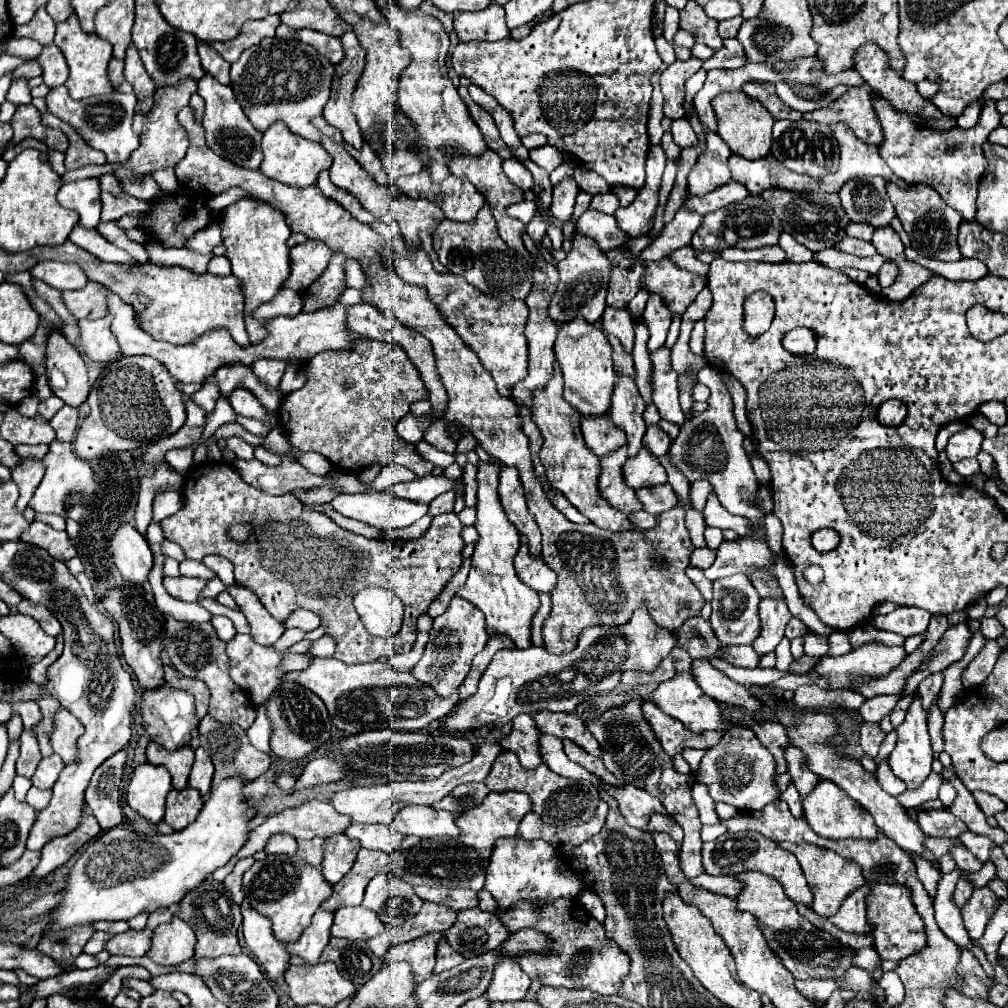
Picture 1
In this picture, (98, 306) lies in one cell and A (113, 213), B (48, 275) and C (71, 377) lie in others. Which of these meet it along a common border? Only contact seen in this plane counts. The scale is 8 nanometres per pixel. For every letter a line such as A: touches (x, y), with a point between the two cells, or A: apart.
A: apart
B: touches (76, 289)
C: apart

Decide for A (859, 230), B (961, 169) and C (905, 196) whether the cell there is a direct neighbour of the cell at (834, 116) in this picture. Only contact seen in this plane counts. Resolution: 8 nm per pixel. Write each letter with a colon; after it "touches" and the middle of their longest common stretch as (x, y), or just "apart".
A: apart
B: touches (878, 120)
C: apart

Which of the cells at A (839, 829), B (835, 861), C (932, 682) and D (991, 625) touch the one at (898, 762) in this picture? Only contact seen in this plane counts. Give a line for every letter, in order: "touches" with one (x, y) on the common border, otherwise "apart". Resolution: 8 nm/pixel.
A: apart
B: apart
C: touches (921, 701)
D: apart

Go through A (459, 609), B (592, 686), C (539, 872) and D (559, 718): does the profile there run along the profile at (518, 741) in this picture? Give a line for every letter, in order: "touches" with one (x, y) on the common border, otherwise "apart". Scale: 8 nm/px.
A: apart
B: touches (522, 713)
C: apart
D: touches (535, 724)

